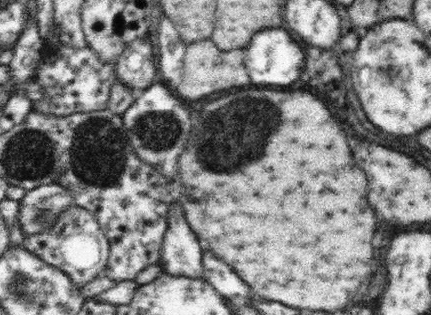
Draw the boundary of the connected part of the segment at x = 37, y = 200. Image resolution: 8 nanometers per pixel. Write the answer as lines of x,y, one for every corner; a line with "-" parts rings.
53,184
28,190
18,202
17,219
21,223
22,231
25,235
34,235
50,229
56,217
74,204
74,199
70,189

